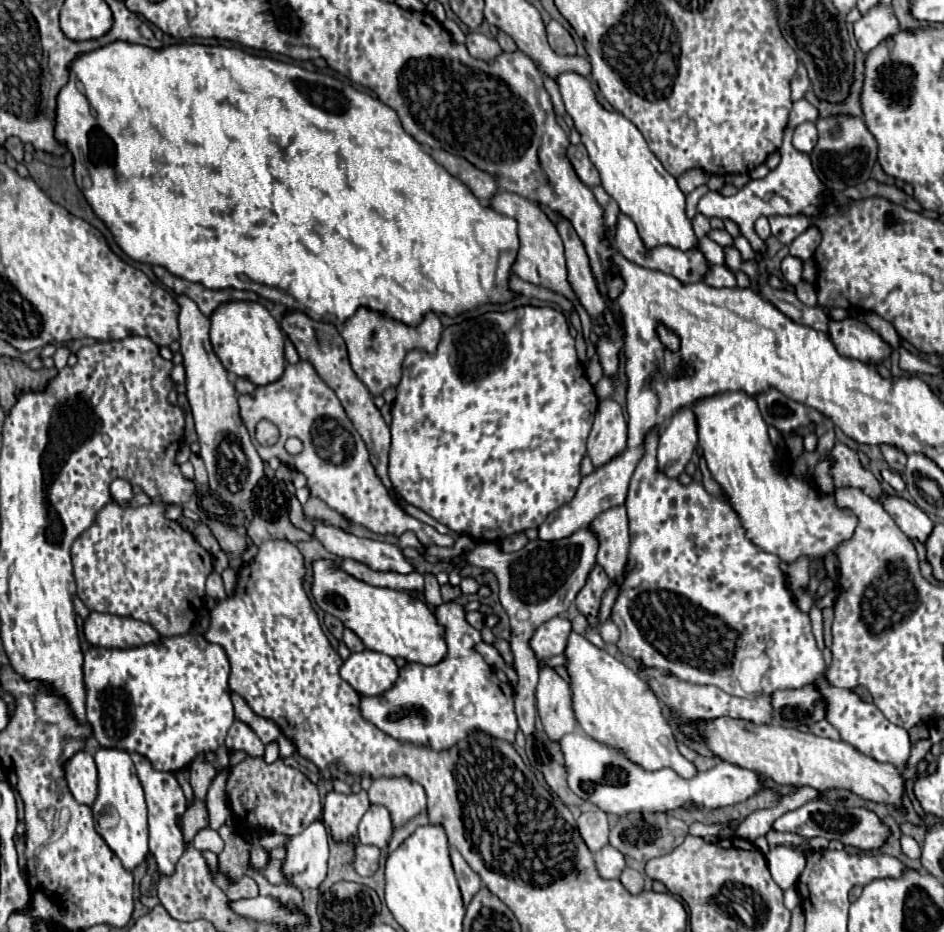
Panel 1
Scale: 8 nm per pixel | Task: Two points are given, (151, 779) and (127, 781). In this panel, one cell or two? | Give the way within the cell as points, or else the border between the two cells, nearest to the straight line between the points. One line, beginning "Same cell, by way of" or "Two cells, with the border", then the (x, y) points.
Two cells, with the border (131, 755), (137, 776), (144, 790), (148, 808), (148, 845), (150, 855)

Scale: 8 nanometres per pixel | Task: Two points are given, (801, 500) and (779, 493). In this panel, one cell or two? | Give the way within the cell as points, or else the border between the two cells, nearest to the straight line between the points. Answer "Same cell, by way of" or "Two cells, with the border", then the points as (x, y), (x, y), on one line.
Same cell, by way of (785, 490)

